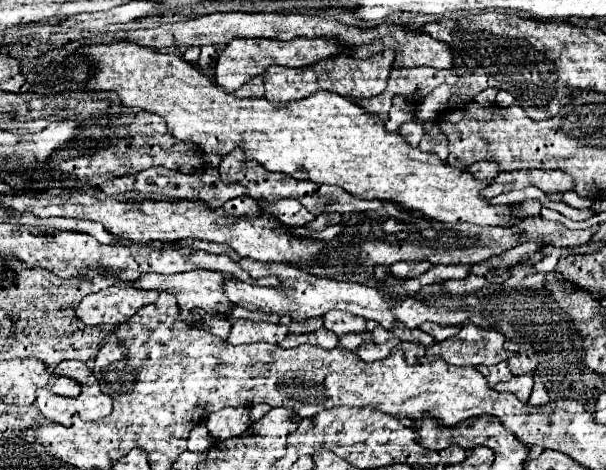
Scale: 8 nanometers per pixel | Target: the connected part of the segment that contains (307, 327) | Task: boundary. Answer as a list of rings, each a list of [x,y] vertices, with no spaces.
[[[280,317],[280,323],[288,327],[290,333],[312,333],[322,327],[324,319],[306,319],[306,321],[294,321],[292,317]]]

